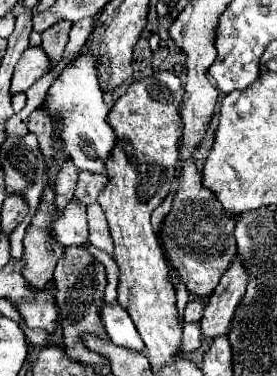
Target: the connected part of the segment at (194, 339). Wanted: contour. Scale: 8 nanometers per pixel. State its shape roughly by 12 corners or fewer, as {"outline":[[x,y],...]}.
{"outline":[[183,323],[181,353],[201,347],[201,323]]}

